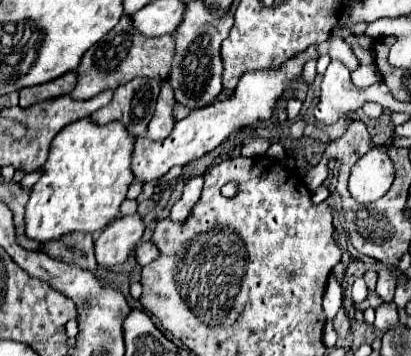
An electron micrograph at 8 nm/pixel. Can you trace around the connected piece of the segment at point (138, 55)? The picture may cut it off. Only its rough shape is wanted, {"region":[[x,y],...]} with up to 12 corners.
{"region":[[130,16],[82,56],[70,96],[90,100],[136,76],[164,82],[174,38]]}

